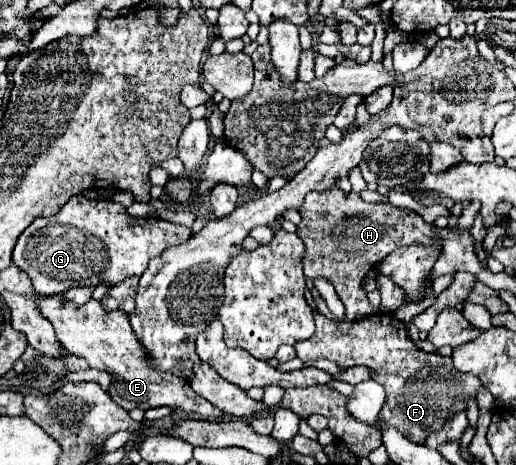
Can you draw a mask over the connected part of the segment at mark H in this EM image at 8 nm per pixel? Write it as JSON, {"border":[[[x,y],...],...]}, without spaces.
{"border":[[[332,188],[328,192],[310,192],[300,208],[302,222],[298,224],[298,236],[306,244],[306,262],[304,262],[304,274],[306,278],[326,278],[334,284],[340,300],[346,306],[346,320],[362,320],[370,314],[374,314],[374,308],[370,306],[366,292],[362,290],[362,280],[366,274],[378,266],[382,258],[386,258],[392,250],[398,246],[412,246],[412,244],[422,244],[422,246],[442,246],[442,236],[436,232],[434,224],[424,222],[416,212],[408,208],[394,208],[390,204],[368,204],[364,202],[358,194],[354,192],[344,192],[340,188]]]}

